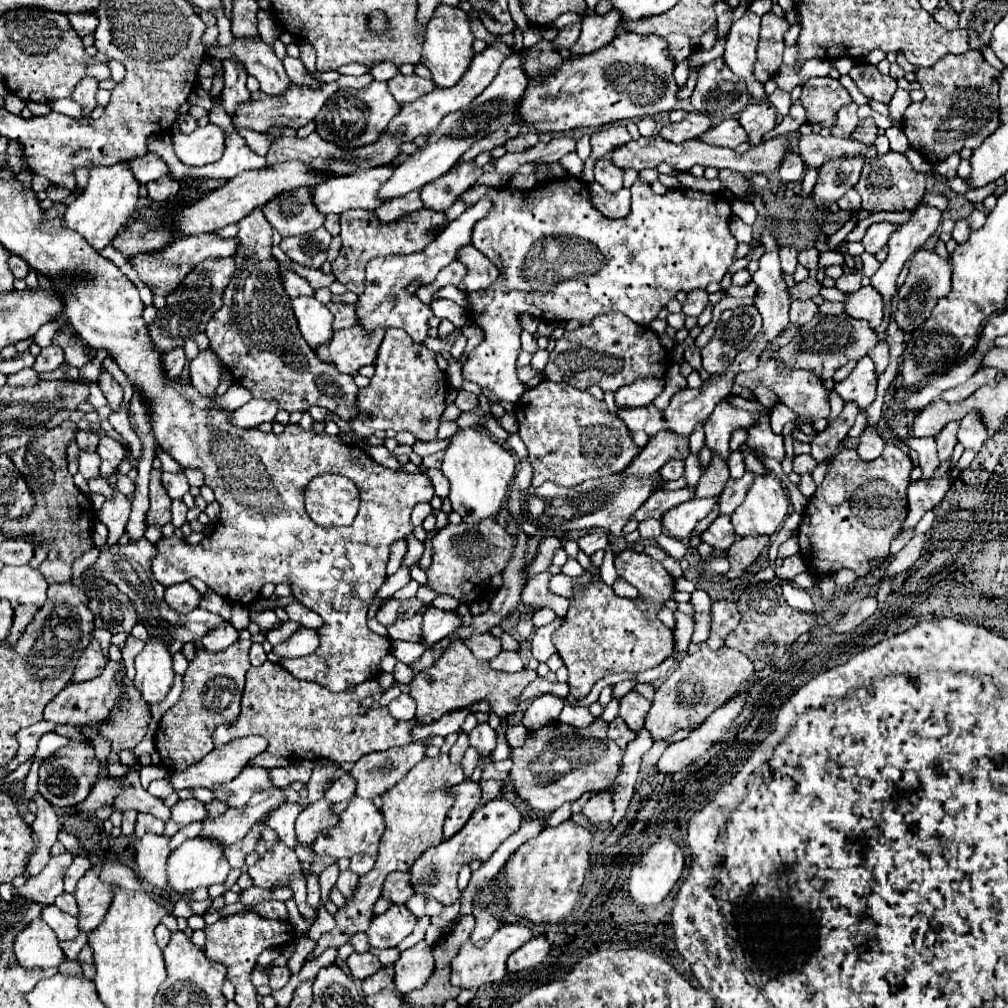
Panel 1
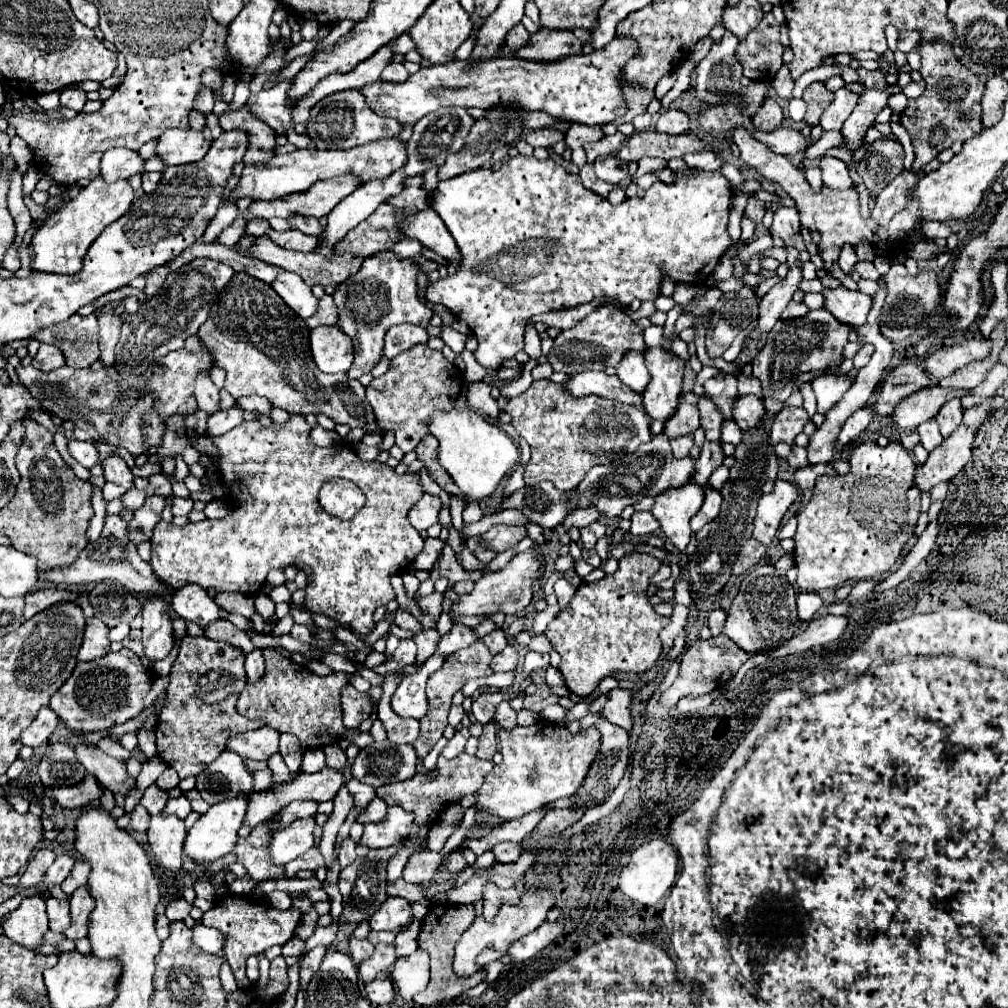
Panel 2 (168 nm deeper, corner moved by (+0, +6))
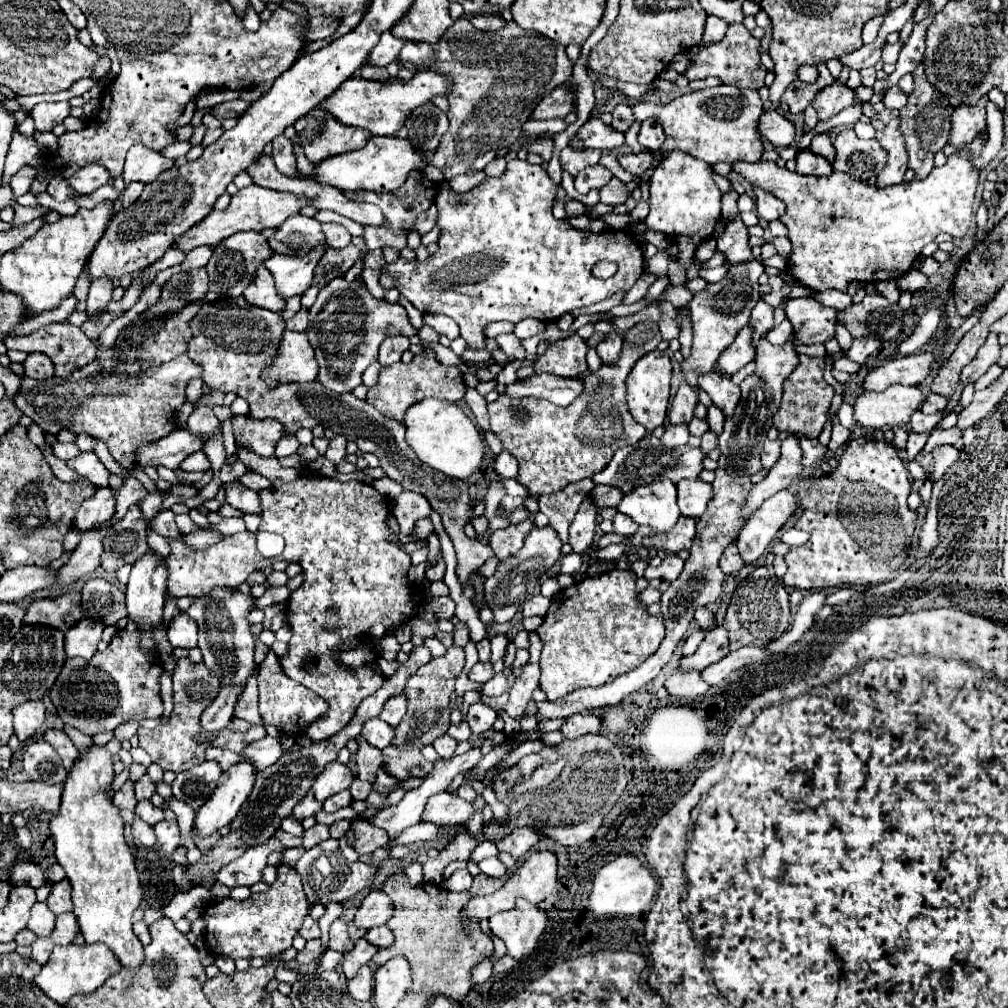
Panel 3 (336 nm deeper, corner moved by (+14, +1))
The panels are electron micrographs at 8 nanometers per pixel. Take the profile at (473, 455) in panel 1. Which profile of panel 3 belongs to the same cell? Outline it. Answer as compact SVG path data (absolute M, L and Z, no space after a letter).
M424 398L412 404L404 414L406 440L418 454L418 458L452 478L466 480L470 474L482 468L484 440L476 424L462 412L460 406L440 398Z

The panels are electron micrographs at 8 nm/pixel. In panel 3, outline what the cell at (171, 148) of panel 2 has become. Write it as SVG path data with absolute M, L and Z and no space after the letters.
M132 146L126 154L122 178L126 184L130 184L130 182L150 184L150 182L158 180L158 176L172 166L174 166L174 162L164 158L160 152L152 152L144 146Z

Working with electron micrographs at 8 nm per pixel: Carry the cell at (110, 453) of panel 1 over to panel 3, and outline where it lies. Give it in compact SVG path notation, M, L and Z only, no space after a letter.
M98 488L92 500L86 500L84 506L76 512L72 520L72 530L86 534L90 530L100 530L106 526L116 512L116 500L112 488Z

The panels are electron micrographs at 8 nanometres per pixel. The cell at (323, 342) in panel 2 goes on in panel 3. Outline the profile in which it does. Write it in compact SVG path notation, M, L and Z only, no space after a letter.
M284 332L270 366L260 374L268 388L278 384L304 384L316 380L316 358L304 332Z

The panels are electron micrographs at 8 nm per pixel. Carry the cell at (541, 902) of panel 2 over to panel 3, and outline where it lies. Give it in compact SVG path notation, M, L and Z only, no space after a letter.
M534 850L526 862L522 862L522 866L518 866L518 870L504 882L504 886L500 890L496 890L494 894L488 894L488 896L480 896L476 900L472 900L472 904L464 910L464 918L470 918L470 920L476 920L476 922L482 922L490 916L494 916L496 912L504 912L504 910L512 910L514 904L516 904L516 898L522 896L534 904L546 900L554 886L558 882L558 860L554 856L554 852L550 850Z

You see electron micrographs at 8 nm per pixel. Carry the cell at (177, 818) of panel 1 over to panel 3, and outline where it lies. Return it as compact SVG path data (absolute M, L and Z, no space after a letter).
M140 800L140 802L136 804L136 814L138 814L144 822L148 822L150 826L158 824L160 820L164 820L164 808L154 806L150 800Z

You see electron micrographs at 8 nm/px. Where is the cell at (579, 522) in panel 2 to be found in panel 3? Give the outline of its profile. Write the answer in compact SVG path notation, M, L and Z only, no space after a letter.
M598 484L588 496L592 496L600 508L604 508L604 506L614 506L616 508L620 504L620 500L624 498L624 492L620 488L616 488L616 486Z

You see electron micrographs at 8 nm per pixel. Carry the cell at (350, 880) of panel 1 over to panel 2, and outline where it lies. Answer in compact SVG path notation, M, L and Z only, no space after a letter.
M346 839L346 841L342 843L342 849L338 851L338 861L340 861L340 867L342 867L342 869L348 867L348 865L352 865L352 863L356 861L356 851L354 851L354 847L356 847L356 843L354 843L352 839Z

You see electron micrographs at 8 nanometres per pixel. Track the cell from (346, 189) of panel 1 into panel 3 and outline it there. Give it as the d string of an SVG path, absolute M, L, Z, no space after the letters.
M248 186L238 190L236 196L232 196L230 204L226 210L212 210L200 224L194 224L188 232L184 232L174 246L180 248L182 252L190 252L196 246L218 246L220 240L234 236L236 232L246 232L246 230L254 230L254 232L262 232L262 228L278 228L288 216L298 214L298 210L302 206L308 206L306 198L296 198L290 192L272 192L268 188L260 188L260 186Z

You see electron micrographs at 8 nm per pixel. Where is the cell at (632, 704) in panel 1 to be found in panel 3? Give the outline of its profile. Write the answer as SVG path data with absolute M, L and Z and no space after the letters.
M574 714L566 718L566 724L560 728L566 740L576 740L584 734L598 734L600 732L600 718L596 714Z

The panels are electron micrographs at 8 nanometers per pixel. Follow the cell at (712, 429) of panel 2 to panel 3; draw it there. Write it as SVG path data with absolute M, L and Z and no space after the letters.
M758 260L734 264L728 268L726 276L720 282L708 284L702 292L696 292L694 298L690 300L690 312L692 312L692 322L694 322L694 346L692 346L690 358L682 362L682 372L688 384L696 387L699 403L704 406L710 406L712 401L709 395L698 386L698 376L708 372L708 368L716 364L724 348L728 348L734 342L736 334L748 324L750 312L760 300L758 278L762 272L764 272L764 266Z

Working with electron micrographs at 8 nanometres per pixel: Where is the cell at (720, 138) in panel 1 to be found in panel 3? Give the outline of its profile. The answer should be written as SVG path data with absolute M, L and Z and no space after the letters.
M982 134L970 144L970 150L974 152L972 156L968 152L958 152L956 156L950 156L942 168L934 168L928 178L902 182L886 188L876 188L866 180L862 182L852 178L850 174L836 172L836 170L830 176L802 176L798 172L790 172L786 168L776 166L776 162L754 162L754 164L736 162L732 170L740 174L738 166L744 166L744 178L748 182L760 184L764 190L770 190L786 204L786 214L780 218L780 222L788 228L788 240L792 242L788 272L802 286L814 292L824 292L830 288L846 292L846 288L852 282L872 284L880 280L900 278L912 268L922 248L928 242L932 242L940 232L952 236L964 236L968 232L972 222L974 192L978 184L978 172L970 168L970 162L976 156L980 156L984 146L986 146L986 136Z

